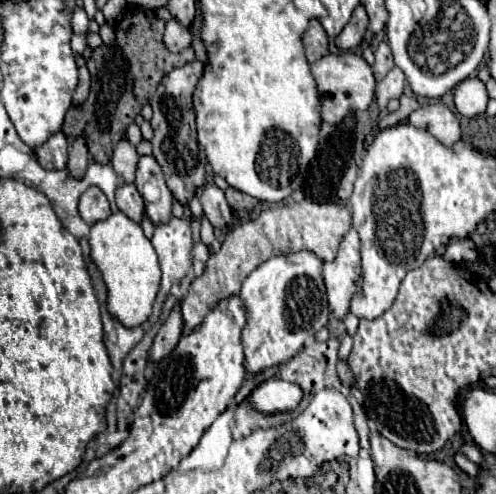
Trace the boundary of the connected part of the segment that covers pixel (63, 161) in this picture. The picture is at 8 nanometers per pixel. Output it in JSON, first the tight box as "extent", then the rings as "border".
{"extent":[35,131,69,169],"border":[[[59,131],[57,135],[51,135],[43,145],[35,149],[35,155],[43,169],[65,169],[67,165],[67,153],[69,153],[69,141]]]}

